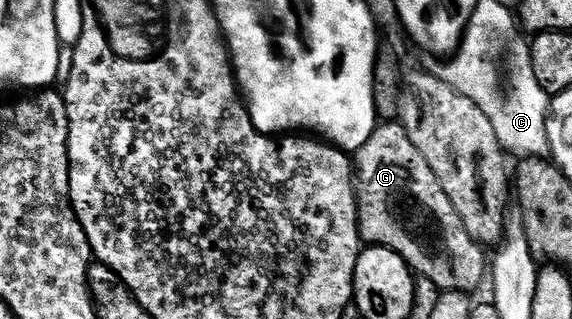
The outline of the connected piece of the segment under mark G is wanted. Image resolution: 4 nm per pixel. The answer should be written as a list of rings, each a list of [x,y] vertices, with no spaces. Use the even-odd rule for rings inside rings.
[[[381,124],[373,131],[372,138],[358,151],[354,161],[354,190],[358,198],[358,220],[360,222],[360,239],[368,245],[381,245],[398,255],[408,263],[413,274],[430,279],[441,291],[468,293],[486,281],[486,261],[479,241],[469,237],[454,203],[442,191],[442,183],[430,171],[430,163],[414,147],[408,130],[403,124]]]

